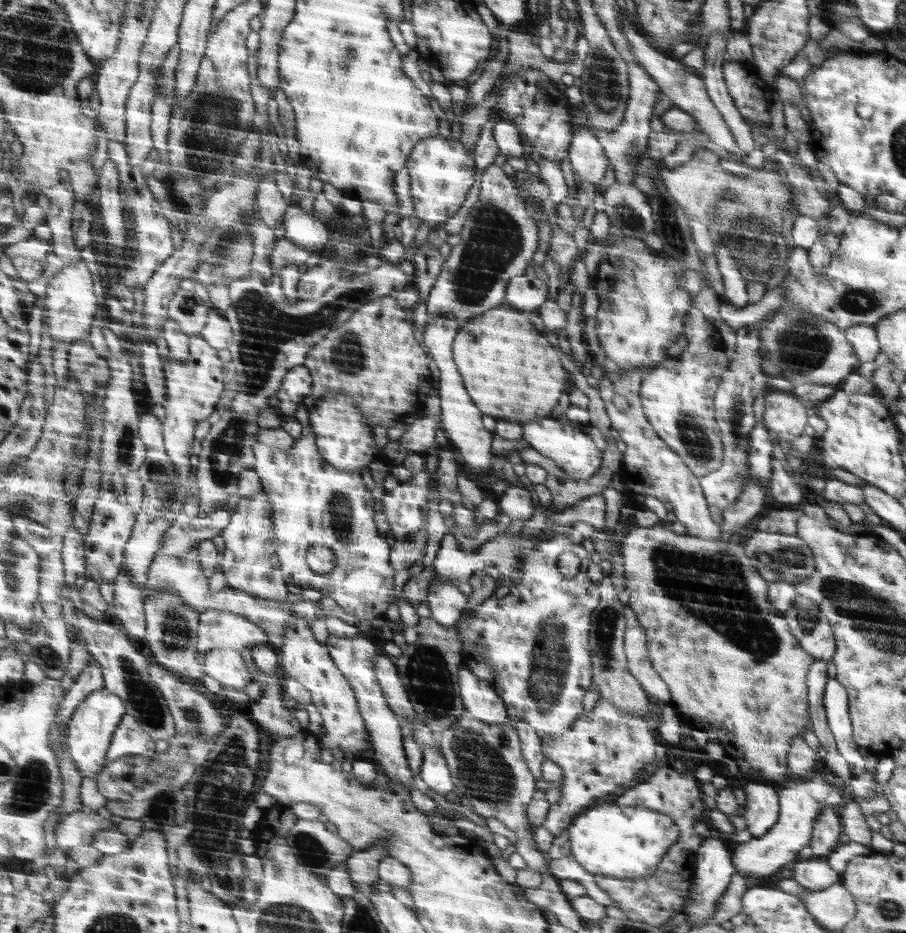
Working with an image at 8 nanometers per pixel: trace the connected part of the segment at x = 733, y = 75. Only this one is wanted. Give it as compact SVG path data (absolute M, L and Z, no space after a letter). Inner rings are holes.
M752 61L725 62L723 77L734 107L749 128L772 128L772 99L777 92L760 76L759 68Z

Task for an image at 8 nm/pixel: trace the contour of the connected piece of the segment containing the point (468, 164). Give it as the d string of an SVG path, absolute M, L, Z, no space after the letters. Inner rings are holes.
M448 132L440 136L430 136L415 145L407 170L415 215L422 224L443 226L448 218L452 218L460 210L468 190L474 184L474 162L470 153L460 140L452 138Z

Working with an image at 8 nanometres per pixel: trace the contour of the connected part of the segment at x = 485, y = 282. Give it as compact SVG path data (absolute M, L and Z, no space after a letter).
M492 164L484 170L478 201L472 206L460 232L462 242L452 247L450 255L445 258L442 270L427 298L428 320L450 315L461 329L468 320L504 304L510 280L524 276L528 272L528 264L536 260L536 252L540 252L540 240L544 240L544 236L540 236L540 224L537 221L539 216L532 212L532 204L524 200L520 187L516 186L514 176L507 176L501 166Z

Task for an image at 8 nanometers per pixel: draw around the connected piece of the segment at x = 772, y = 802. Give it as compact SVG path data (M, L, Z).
M752 782L744 788L746 804L740 815L746 822L746 830L754 837L766 835L778 822L778 795L773 786Z

